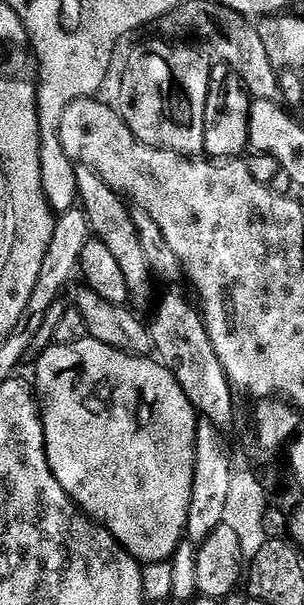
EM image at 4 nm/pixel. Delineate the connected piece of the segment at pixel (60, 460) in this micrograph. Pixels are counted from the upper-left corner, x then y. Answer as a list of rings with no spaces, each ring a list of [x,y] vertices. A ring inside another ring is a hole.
[[[83,338],[72,340],[69,344],[53,343],[45,347],[36,364],[35,387],[38,389],[39,399],[42,401],[42,415],[44,417],[44,437],[48,439],[48,455],[52,467],[56,469],[58,482],[62,482],[65,490],[72,495],[73,500],[88,513],[89,516],[111,528],[115,536],[141,561],[168,562],[173,559],[181,544],[185,543],[188,531],[188,515],[192,510],[192,495],[197,479],[197,429],[198,413],[193,398],[185,392],[177,380],[177,375],[171,367],[163,368],[155,364],[155,359],[146,356],[133,356],[131,352],[114,344],[103,344],[101,340]]]

